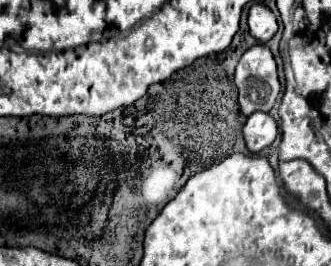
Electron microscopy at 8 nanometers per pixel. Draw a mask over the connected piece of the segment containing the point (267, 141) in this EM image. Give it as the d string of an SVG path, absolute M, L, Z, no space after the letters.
M252 113L244 125L244 141L250 153L258 153L274 143L278 135L278 125L268 113Z

